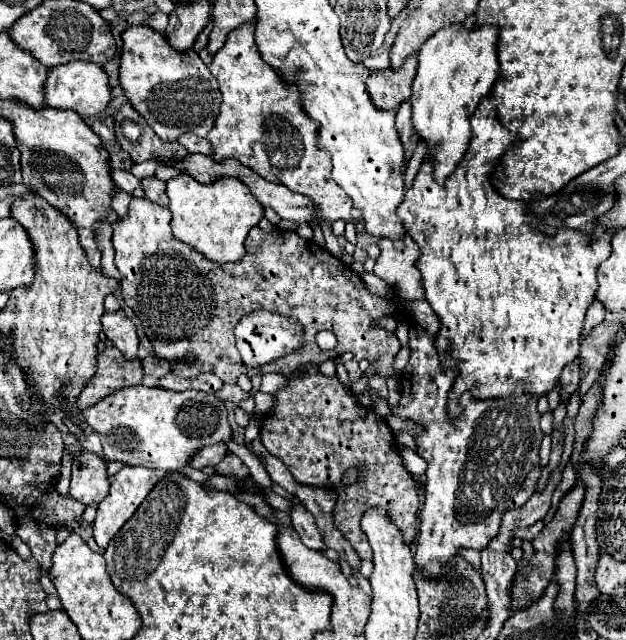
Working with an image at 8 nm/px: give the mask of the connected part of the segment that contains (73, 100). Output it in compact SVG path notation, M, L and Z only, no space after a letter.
M72 61L60 67L54 67L46 81L46 105L56 109L72 109L82 117L100 115L112 101L112 89L108 73L90 61Z

